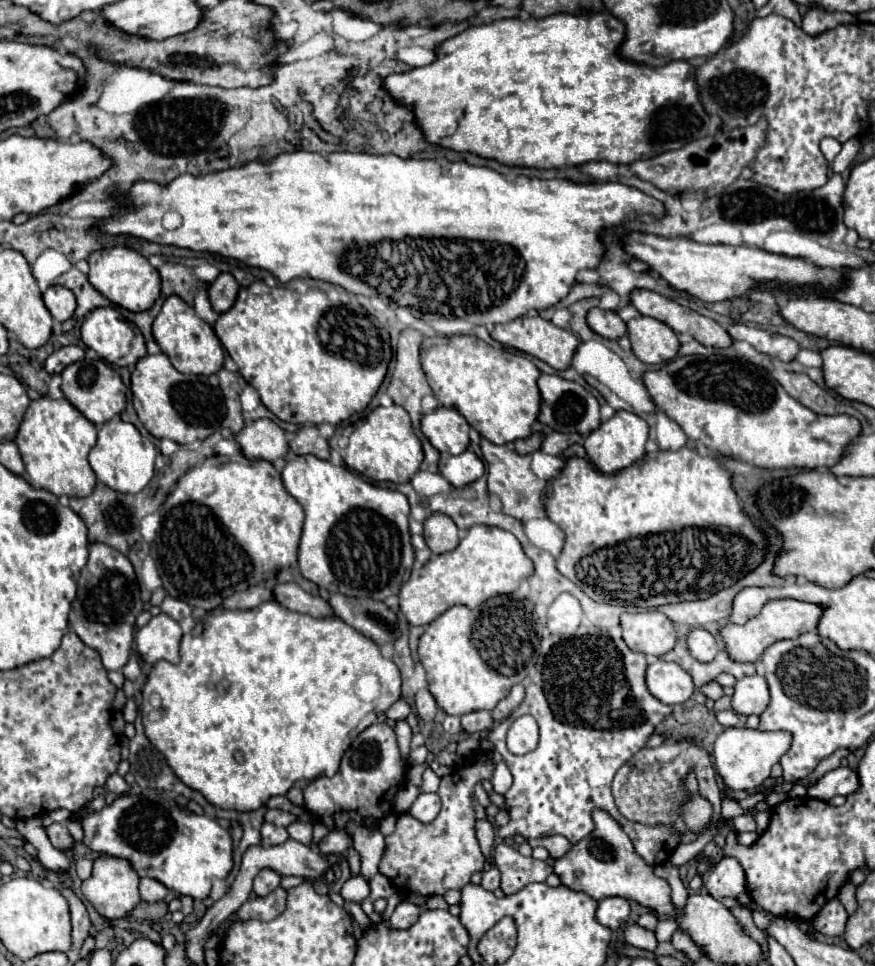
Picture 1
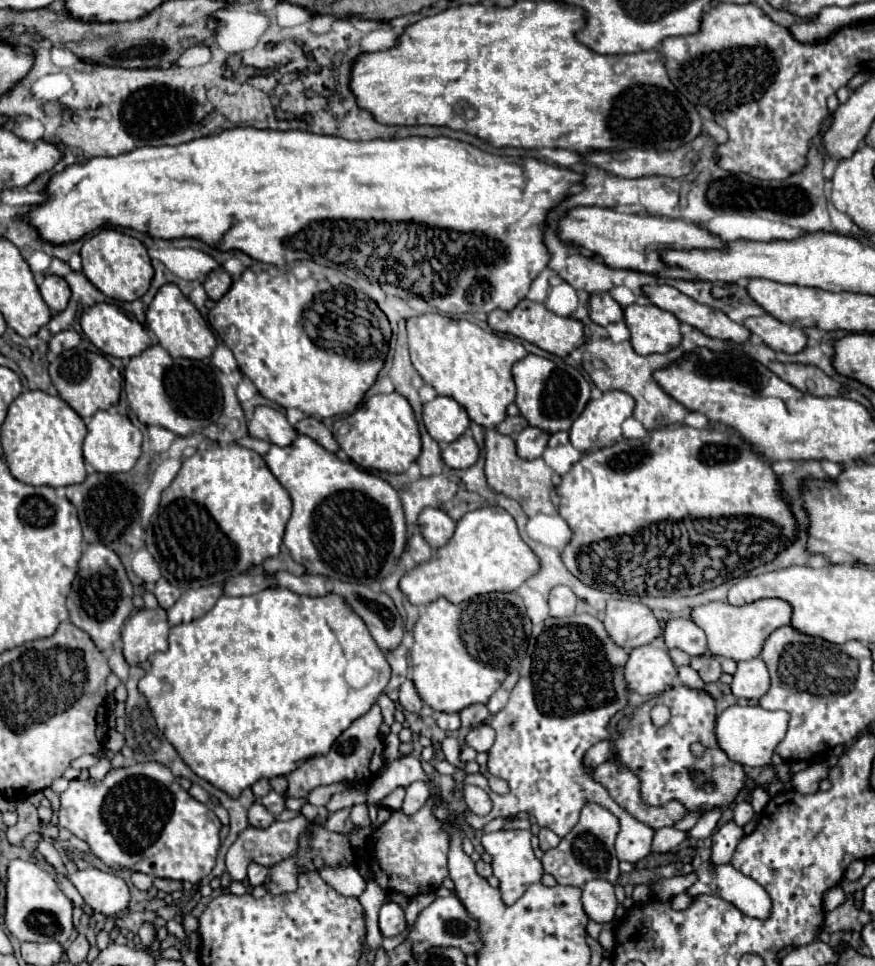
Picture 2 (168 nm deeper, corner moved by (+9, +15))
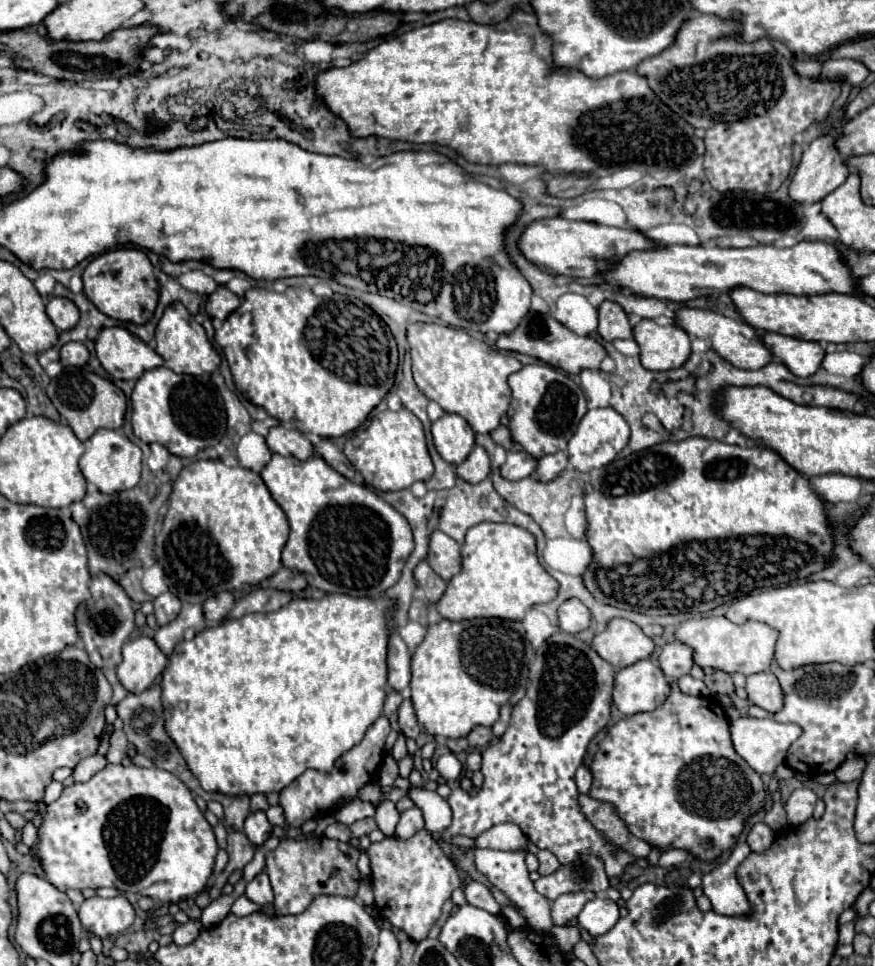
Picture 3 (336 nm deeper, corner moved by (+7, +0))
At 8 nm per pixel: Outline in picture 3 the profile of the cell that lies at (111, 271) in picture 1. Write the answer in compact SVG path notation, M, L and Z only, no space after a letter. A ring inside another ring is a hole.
M117 248L93 258L83 272L85 296L107 316L121 322L145 324L157 306L159 284L153 276L153 266L145 252L135 248Z

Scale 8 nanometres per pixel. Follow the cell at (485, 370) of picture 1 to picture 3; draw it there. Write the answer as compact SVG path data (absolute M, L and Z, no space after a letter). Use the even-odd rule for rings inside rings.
M409 324L407 340L411 346L413 378L419 390L445 412L463 416L477 434L491 434L511 402L507 378L519 372L523 364L515 356L497 352L467 332L443 324Z

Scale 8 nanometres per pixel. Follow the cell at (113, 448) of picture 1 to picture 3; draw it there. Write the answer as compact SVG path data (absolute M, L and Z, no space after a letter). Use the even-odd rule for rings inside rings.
M99 430L87 440L85 454L79 458L79 468L87 482L95 484L103 494L111 494L133 488L139 482L141 458L141 448L129 442L123 434L119 434L117 430Z

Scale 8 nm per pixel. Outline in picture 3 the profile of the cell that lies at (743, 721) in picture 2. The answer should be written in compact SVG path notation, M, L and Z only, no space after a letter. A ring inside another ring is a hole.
M737 718L731 722L731 742L735 752L757 772L757 774L773 774L779 764L783 764L789 746L801 736L801 728L797 724L781 724L773 718Z

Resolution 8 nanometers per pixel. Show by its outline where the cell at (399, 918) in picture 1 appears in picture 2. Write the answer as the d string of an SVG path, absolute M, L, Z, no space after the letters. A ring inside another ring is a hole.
M393 901L383 903L383 907L379 911L379 931L381 931L381 935L383 937L395 937L395 935L403 933L405 927L407 927L407 923L405 923L403 909Z

